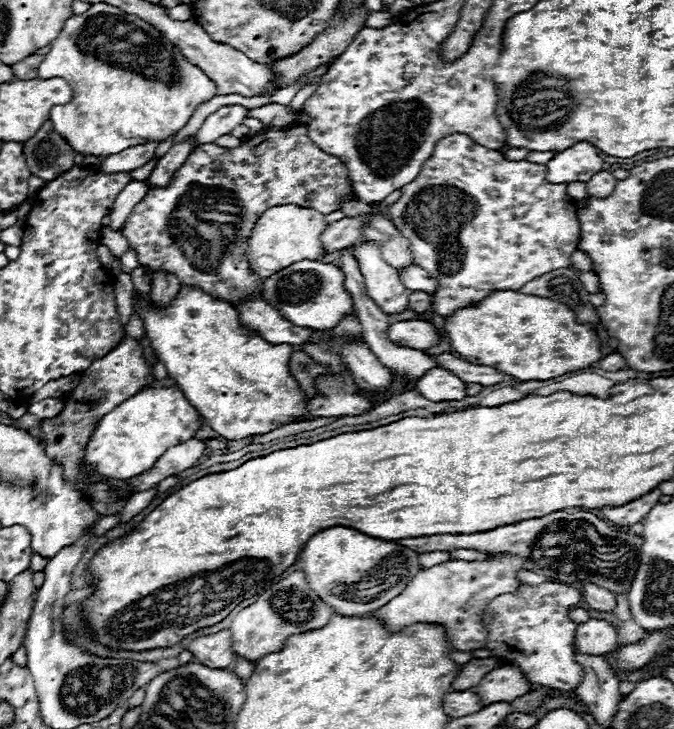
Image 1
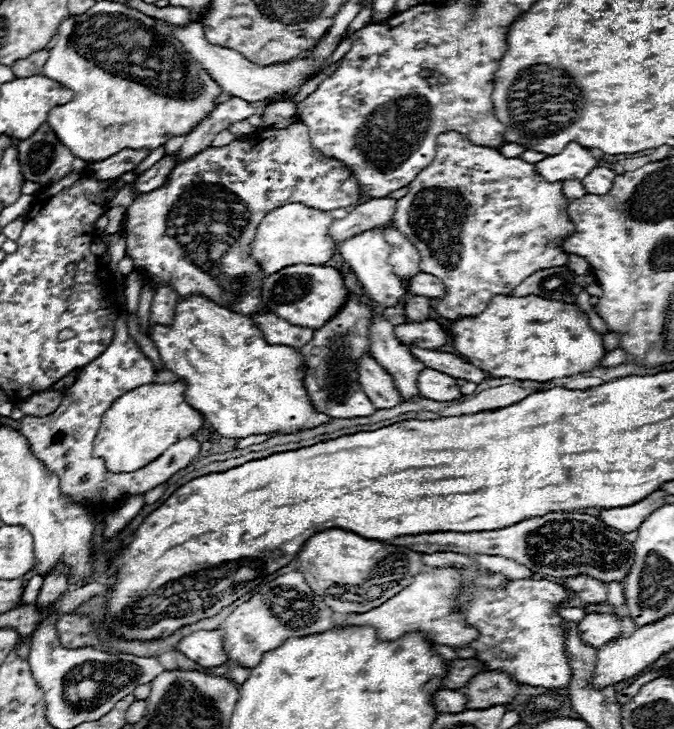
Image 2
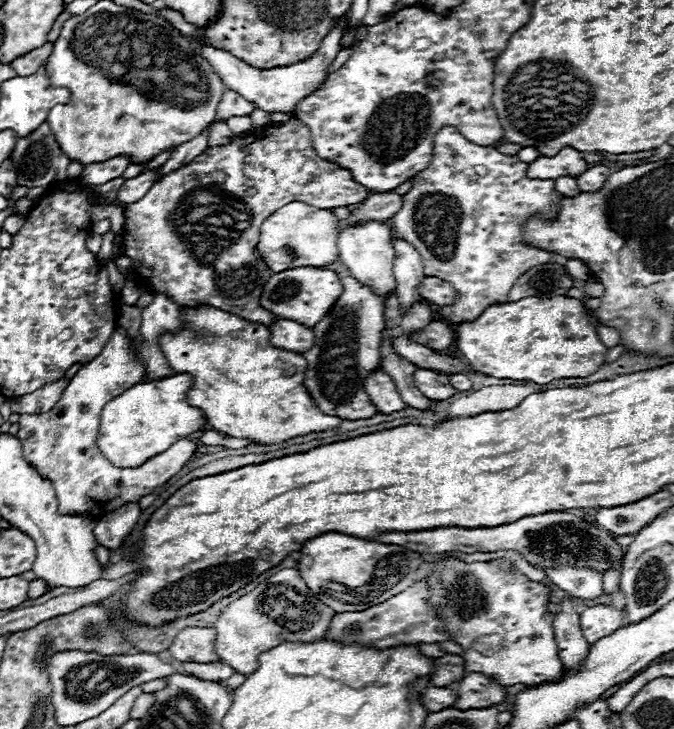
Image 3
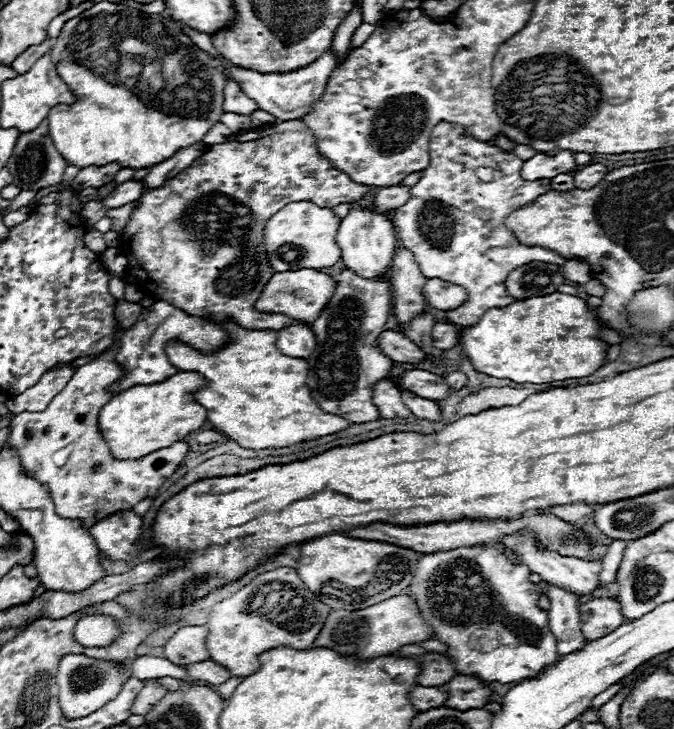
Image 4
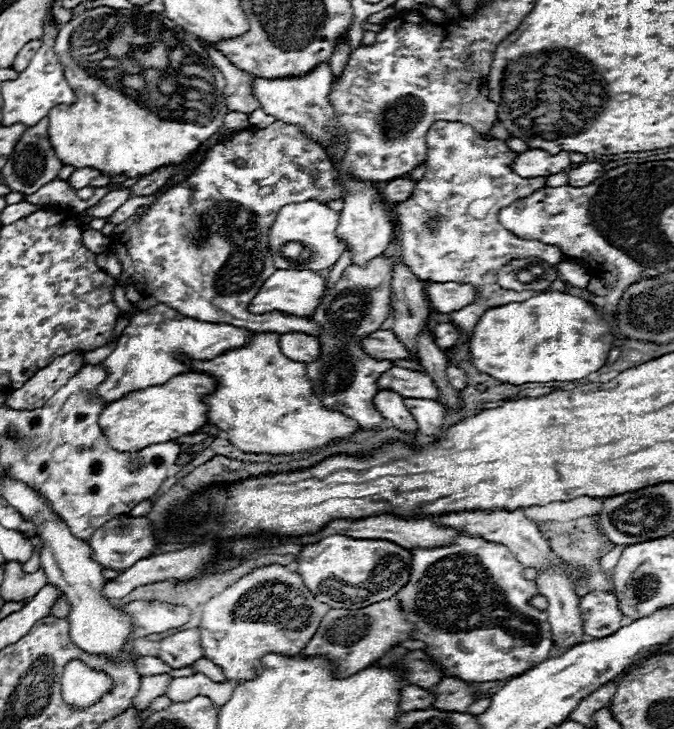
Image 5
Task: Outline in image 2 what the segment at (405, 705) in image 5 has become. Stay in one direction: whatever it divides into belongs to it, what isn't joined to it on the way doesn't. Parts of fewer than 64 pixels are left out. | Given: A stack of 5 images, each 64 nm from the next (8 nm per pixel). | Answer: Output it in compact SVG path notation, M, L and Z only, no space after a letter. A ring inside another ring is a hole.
M442 688L440 692L434 692L432 704L438 712L462 712L466 704L466 696L460 694L458 690Z

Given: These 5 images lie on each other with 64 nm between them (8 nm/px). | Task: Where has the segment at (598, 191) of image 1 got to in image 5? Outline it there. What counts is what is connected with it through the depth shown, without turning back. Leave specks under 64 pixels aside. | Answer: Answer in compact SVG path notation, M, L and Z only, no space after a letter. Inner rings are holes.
M584 162L576 168L570 168L566 172L568 176L568 186L574 186L574 188L580 188L580 186L586 186L590 182L594 182L596 178L600 178L604 174L604 168L602 164L598 162Z

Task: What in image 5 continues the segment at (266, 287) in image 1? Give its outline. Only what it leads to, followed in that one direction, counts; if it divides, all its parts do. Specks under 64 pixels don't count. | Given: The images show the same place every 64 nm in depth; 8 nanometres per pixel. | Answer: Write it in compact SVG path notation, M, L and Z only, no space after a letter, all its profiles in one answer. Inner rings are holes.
M276 270L262 286L260 292L252 298L248 304L248 310L252 314L264 314L264 312L286 312L296 316L312 316L316 312L316 306L320 304L320 298L324 296L324 278L320 278L312 270Z

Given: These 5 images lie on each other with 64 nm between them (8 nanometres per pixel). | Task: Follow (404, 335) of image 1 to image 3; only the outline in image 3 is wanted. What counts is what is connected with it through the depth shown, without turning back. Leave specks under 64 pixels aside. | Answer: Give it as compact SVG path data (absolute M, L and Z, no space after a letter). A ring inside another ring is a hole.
M430 322L428 328L416 336L416 342L432 350L444 350L454 344L454 330L444 322Z

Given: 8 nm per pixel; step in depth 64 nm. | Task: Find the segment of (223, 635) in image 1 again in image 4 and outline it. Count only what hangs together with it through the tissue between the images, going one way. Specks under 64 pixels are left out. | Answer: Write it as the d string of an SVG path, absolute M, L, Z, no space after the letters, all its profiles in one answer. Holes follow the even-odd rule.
M184 626L180 628L162 648L164 656L172 660L172 664L194 664L208 660L210 654L206 650L206 628L204 626Z

